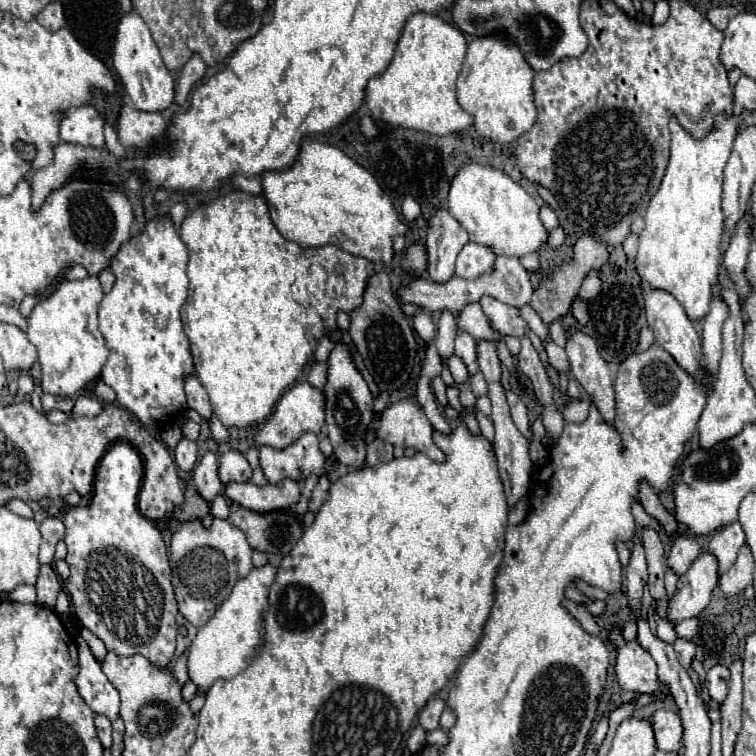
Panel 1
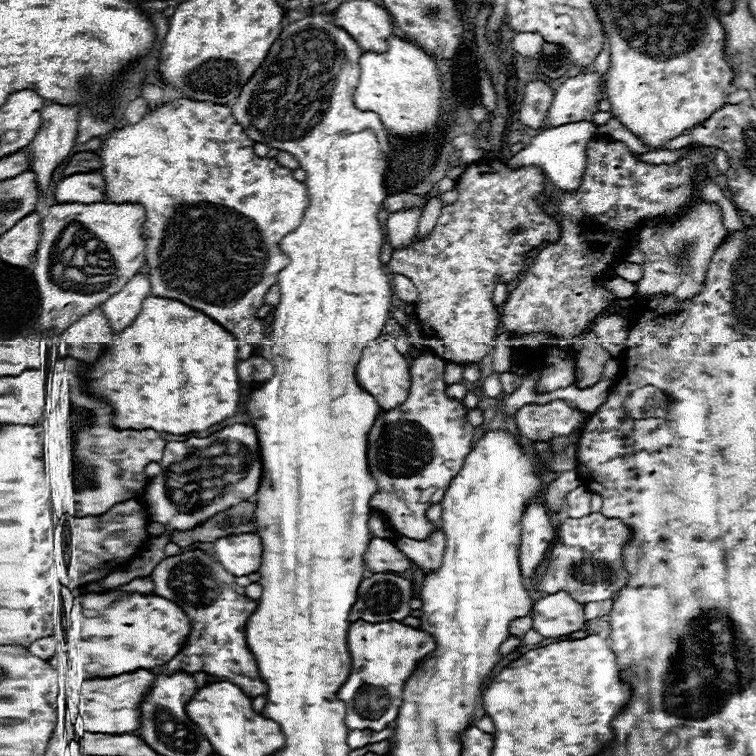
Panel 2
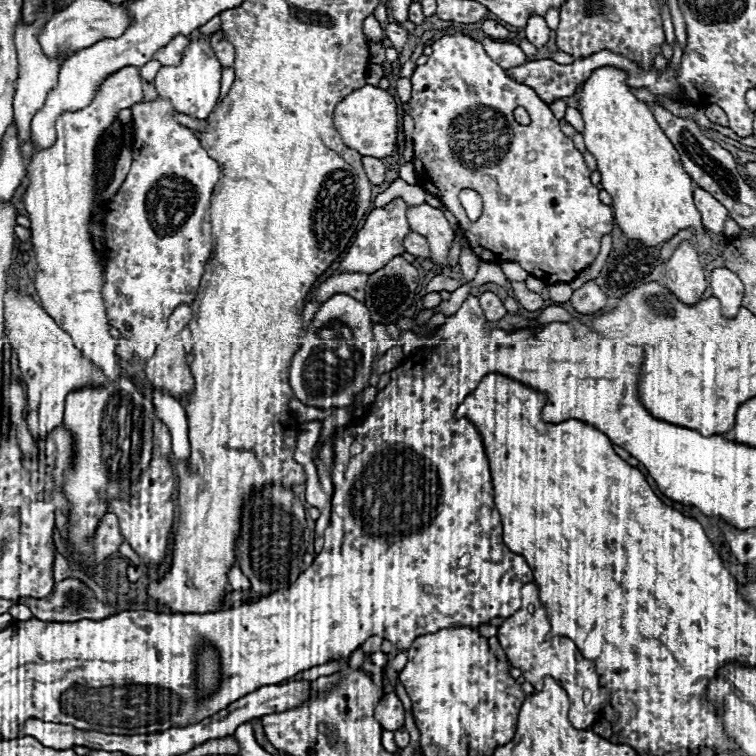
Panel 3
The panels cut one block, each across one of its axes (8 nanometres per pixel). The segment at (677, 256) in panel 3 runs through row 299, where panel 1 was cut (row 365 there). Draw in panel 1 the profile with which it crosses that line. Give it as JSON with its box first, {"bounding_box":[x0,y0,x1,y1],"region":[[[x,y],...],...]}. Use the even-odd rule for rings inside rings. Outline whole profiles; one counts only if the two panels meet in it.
{"bounding_box":[644,290,702,376],"region":[[[644,290],[644,298],[646,298],[646,316],[648,316],[648,326],[654,332],[656,344],[662,346],[664,350],[668,350],[668,354],[672,354],[672,358],[676,360],[676,364],[686,370],[692,376],[698,376],[702,372],[700,362],[702,362],[702,344],[700,344],[700,336],[694,330],[692,322],[688,320],[684,308],[680,306],[680,302],[664,292],[664,290]]]}

